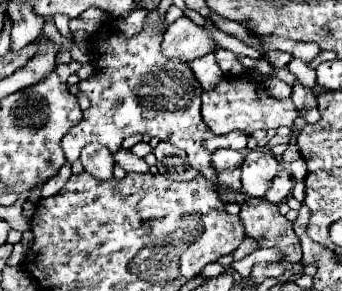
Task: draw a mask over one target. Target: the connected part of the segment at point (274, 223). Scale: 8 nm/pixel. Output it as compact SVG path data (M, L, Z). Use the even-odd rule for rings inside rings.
M246 198L240 210L240 220L244 224L246 236L256 238L262 244L262 248L280 248L286 252L286 260L300 262L300 240L292 230L292 222L288 222L278 212L276 204L264 198Z

